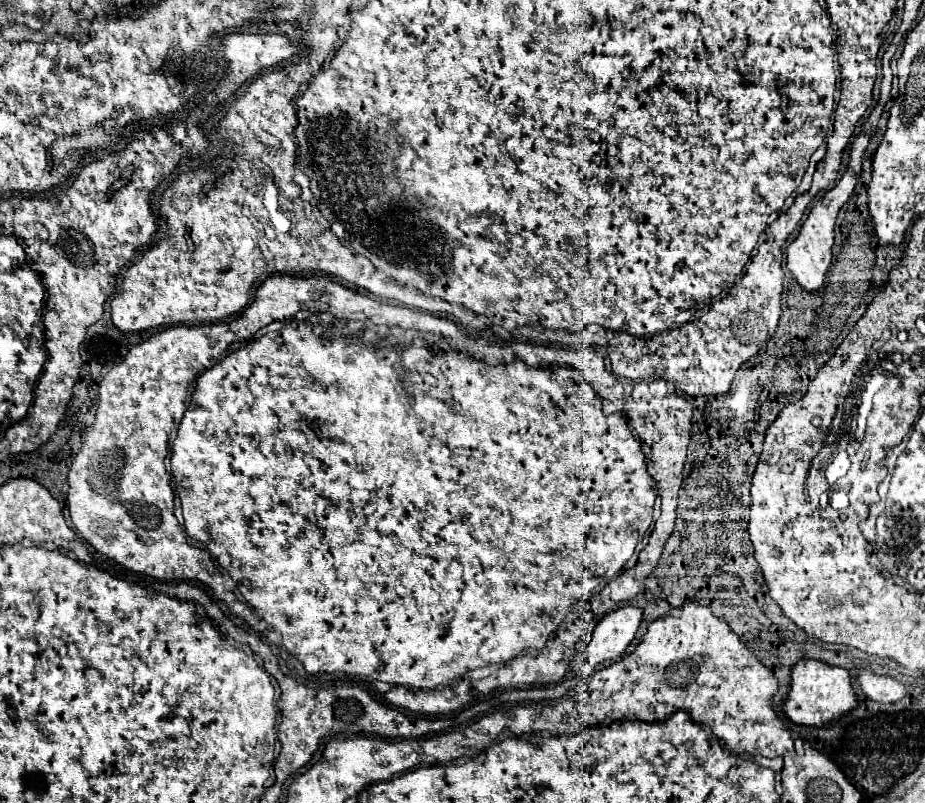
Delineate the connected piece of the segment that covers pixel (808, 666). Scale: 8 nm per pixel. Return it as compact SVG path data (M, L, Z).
M800 660L790 670L790 690L784 700L784 714L794 724L824 726L826 722L838 720L842 714L856 708L856 694L850 686L850 674L844 668L830 666L820 660Z

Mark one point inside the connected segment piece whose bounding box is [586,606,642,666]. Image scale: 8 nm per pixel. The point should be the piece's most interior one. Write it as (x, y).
(615, 631)

